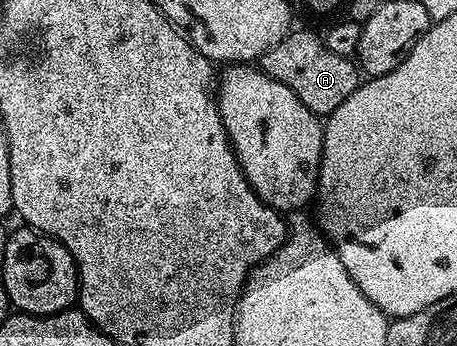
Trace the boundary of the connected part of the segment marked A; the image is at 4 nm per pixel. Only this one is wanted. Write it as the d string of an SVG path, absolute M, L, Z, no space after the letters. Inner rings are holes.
M290 31L280 43L260 57L259 68L271 79L291 87L291 91L299 95L299 103L318 115L333 113L335 107L356 91L359 84L358 66L350 58L335 55L322 38L313 33Z

